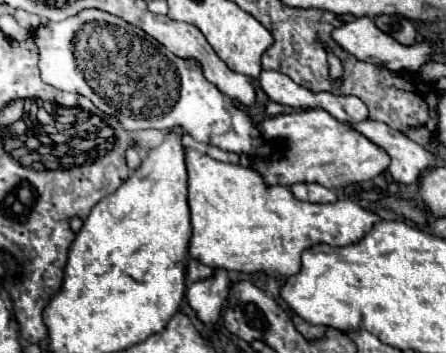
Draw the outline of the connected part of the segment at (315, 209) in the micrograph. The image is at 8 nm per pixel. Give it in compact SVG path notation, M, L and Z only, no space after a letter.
M185 146L185 164L189 172L189 210L193 234L189 240L189 256L209 268L225 268L231 272L273 272L277 276L293 276L301 268L301 252L319 242L331 246L347 246L359 242L379 220L377 214L361 208L349 198L333 204L311 204L297 200L287 186L265 186L259 172L239 164L227 164L209 158Z

